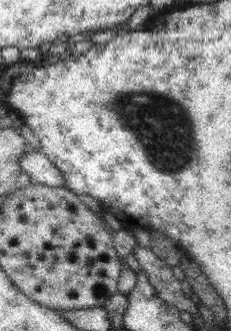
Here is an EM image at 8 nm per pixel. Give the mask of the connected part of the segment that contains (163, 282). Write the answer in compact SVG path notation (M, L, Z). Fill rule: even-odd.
M139 242L132 249L132 254L138 260L140 269L145 272L161 300L173 305L177 310L181 309L181 312L191 307L189 301L183 299L180 281L173 276L170 265L160 260L149 247L139 245Z

